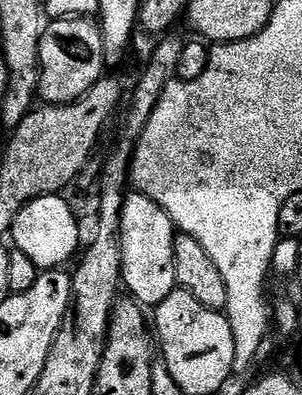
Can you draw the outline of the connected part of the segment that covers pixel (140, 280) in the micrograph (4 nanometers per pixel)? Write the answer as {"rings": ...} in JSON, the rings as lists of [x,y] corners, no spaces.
{"rings":[[[132,191],[123,198],[119,215],[119,249],[121,250],[122,287],[129,291],[130,299],[140,306],[158,306],[176,290],[173,270],[173,246],[177,229],[175,223],[144,192]]]}

